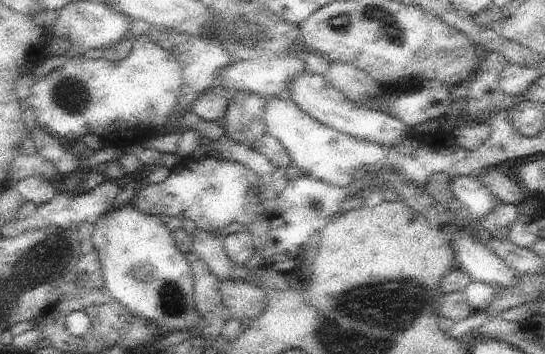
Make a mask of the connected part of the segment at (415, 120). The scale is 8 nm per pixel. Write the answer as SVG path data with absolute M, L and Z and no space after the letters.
M426 81L417 91L405 94L395 92L391 96L388 98L383 95L375 101L377 105L381 105L381 110L413 128L415 125L447 116L460 107L451 97L451 88L441 81Z

